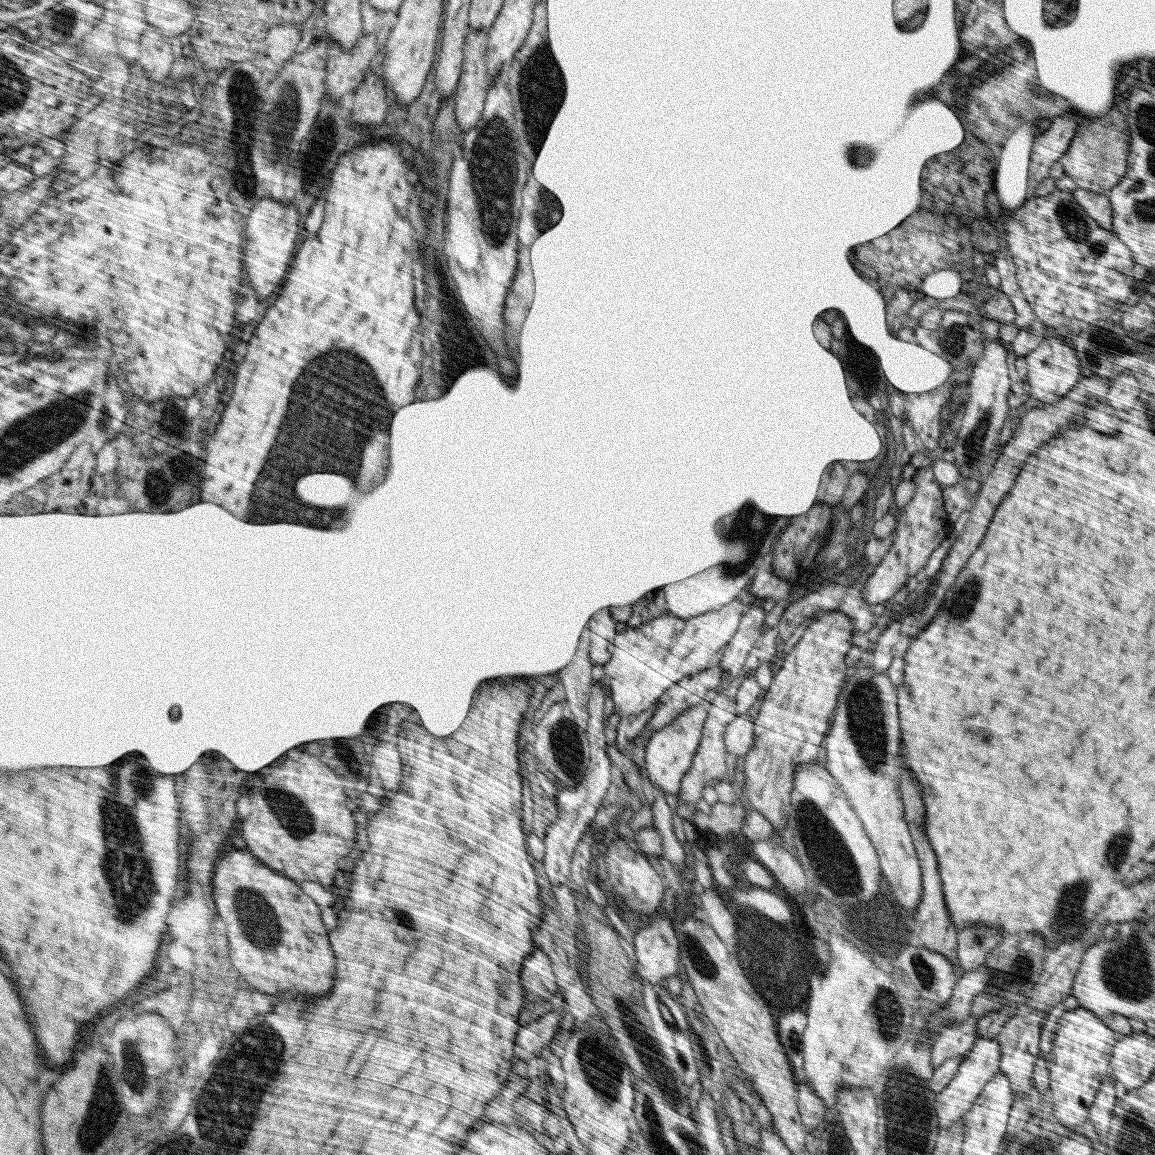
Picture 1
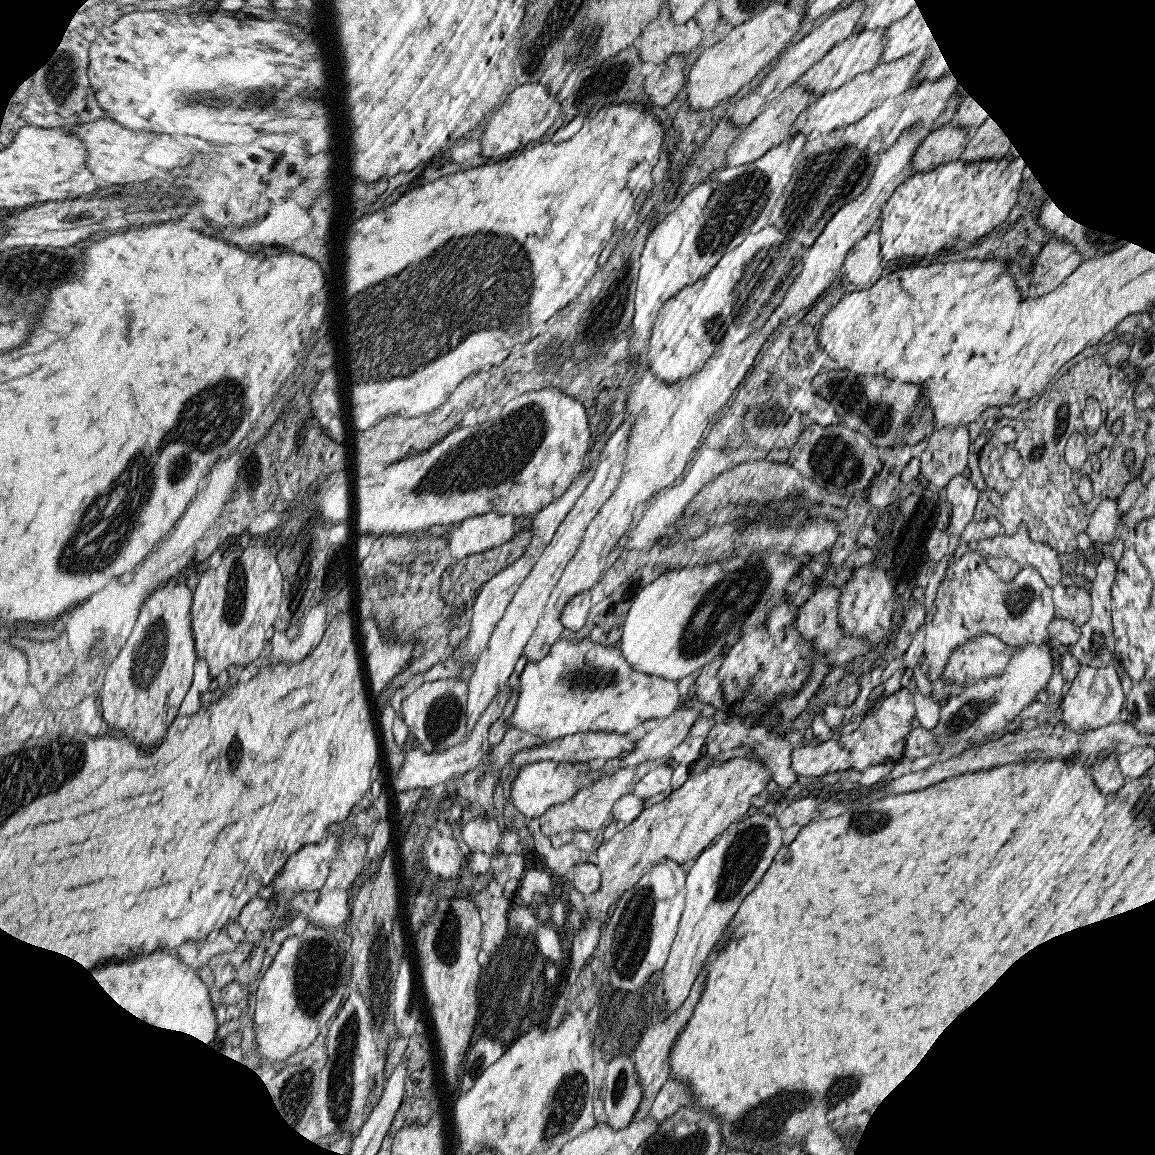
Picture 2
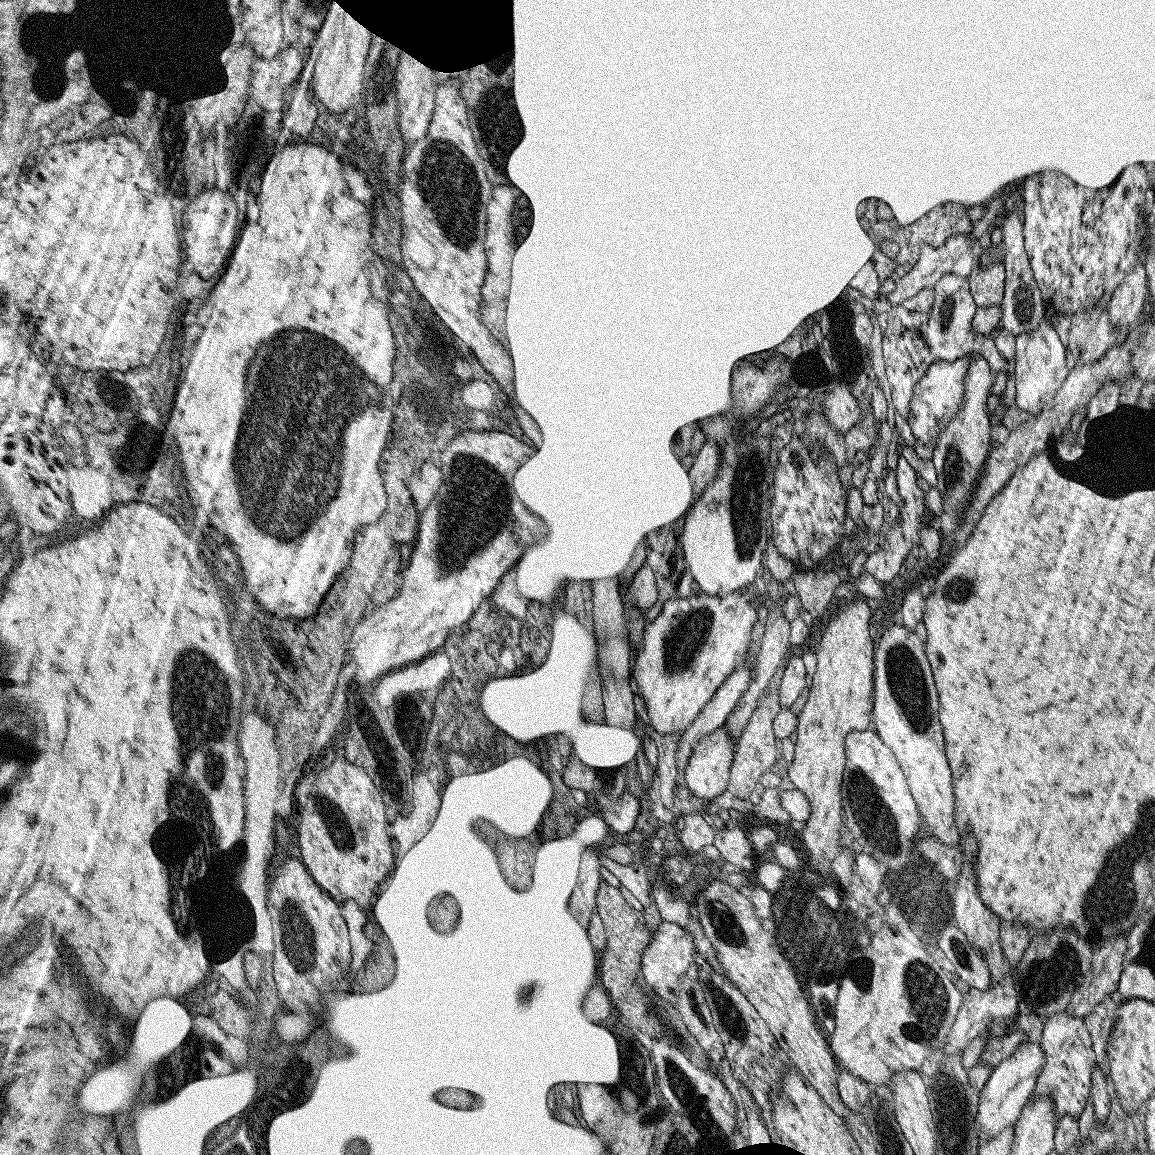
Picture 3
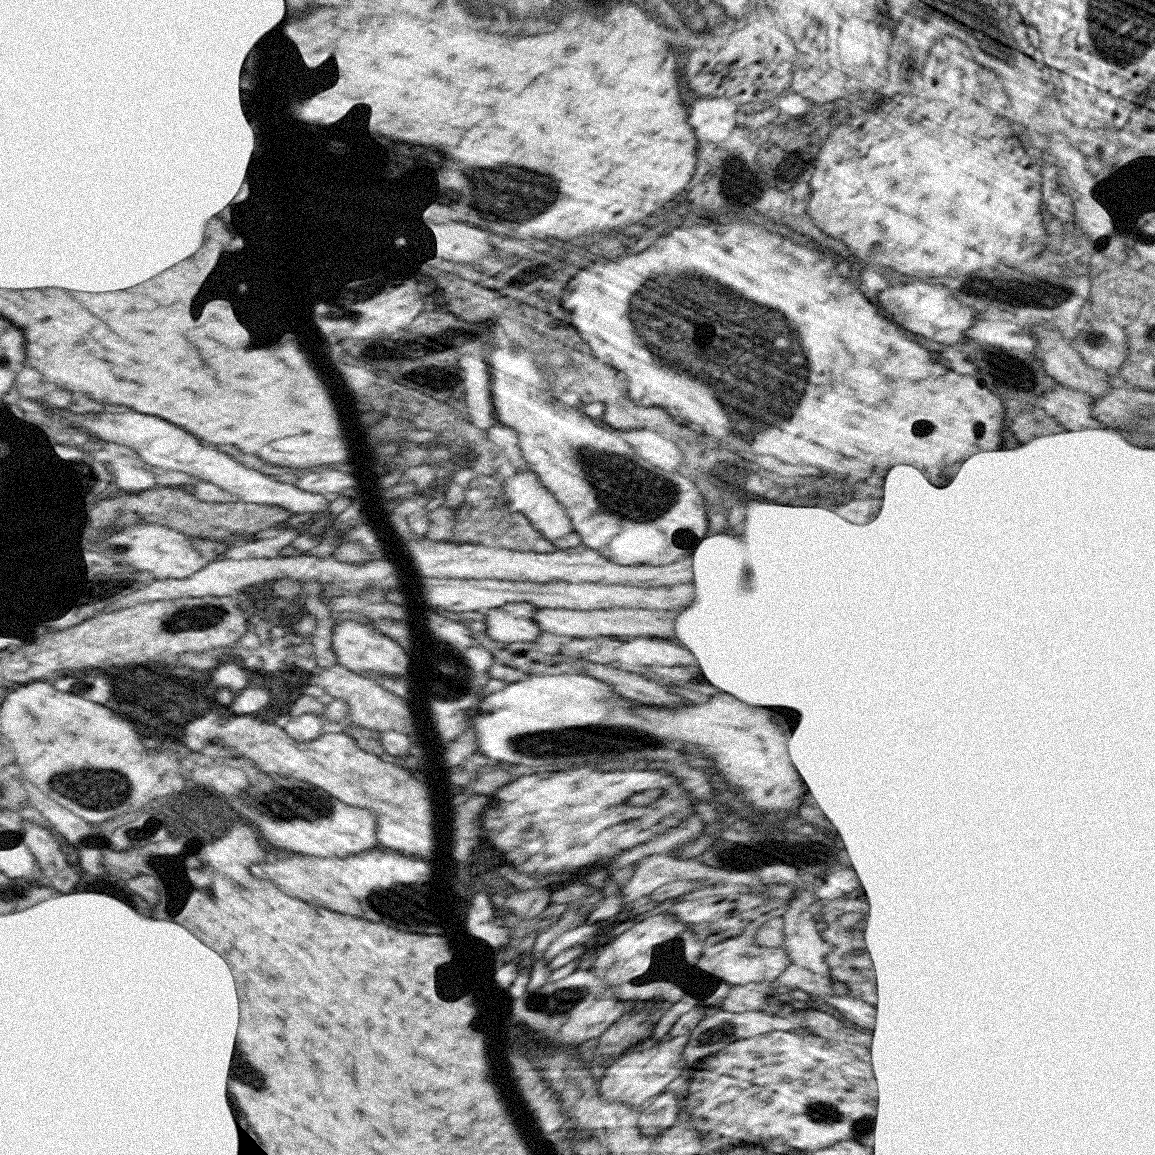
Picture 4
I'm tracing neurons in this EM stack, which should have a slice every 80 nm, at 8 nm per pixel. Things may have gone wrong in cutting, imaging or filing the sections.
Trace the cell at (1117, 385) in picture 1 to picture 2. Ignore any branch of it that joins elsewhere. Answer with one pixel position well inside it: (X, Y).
(1134, 764)

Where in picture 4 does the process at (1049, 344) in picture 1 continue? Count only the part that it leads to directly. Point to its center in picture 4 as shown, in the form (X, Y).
(646, 1073)

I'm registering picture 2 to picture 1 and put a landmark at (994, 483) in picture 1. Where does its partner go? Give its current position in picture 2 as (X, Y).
(970, 750)

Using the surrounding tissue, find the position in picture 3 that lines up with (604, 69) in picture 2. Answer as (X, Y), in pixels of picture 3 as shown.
(234, 144)

